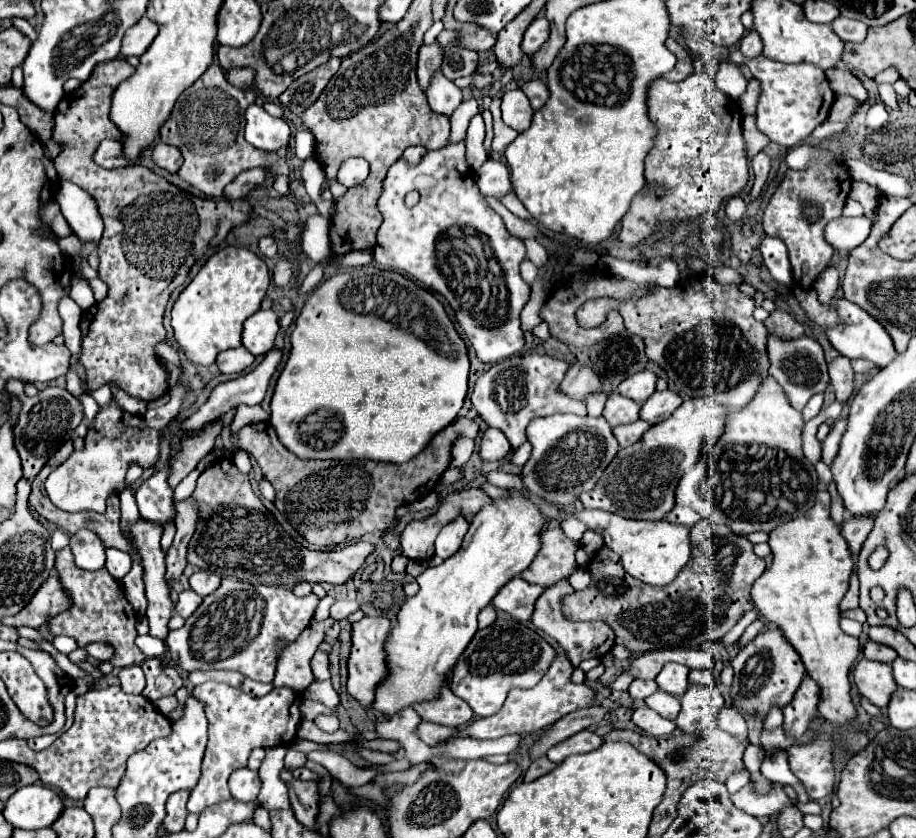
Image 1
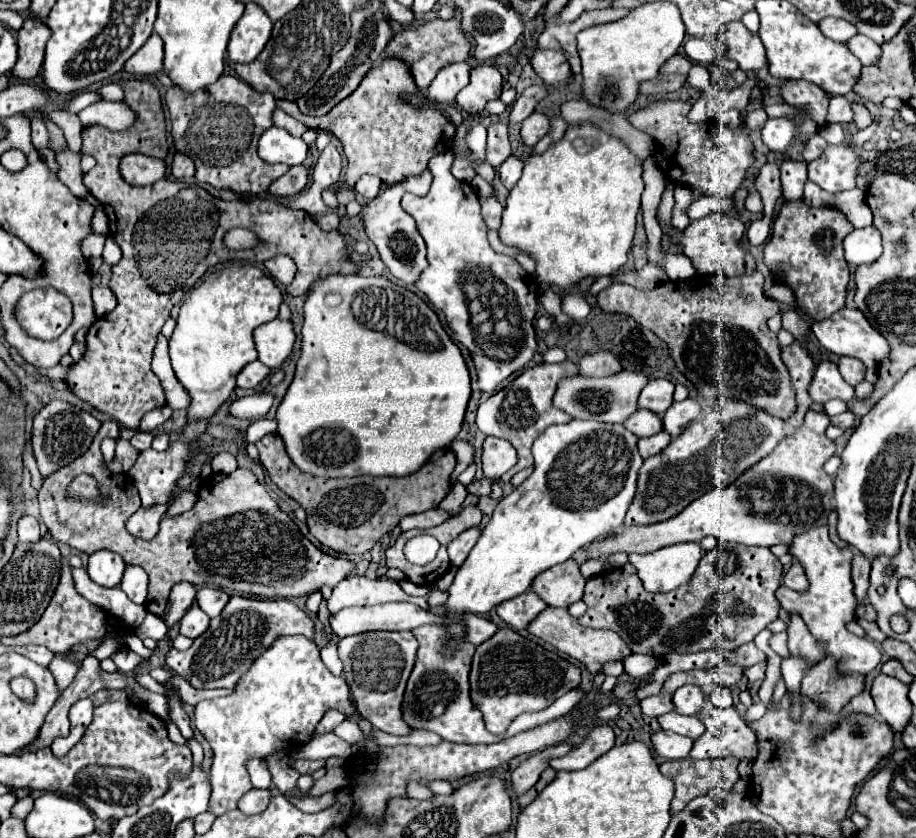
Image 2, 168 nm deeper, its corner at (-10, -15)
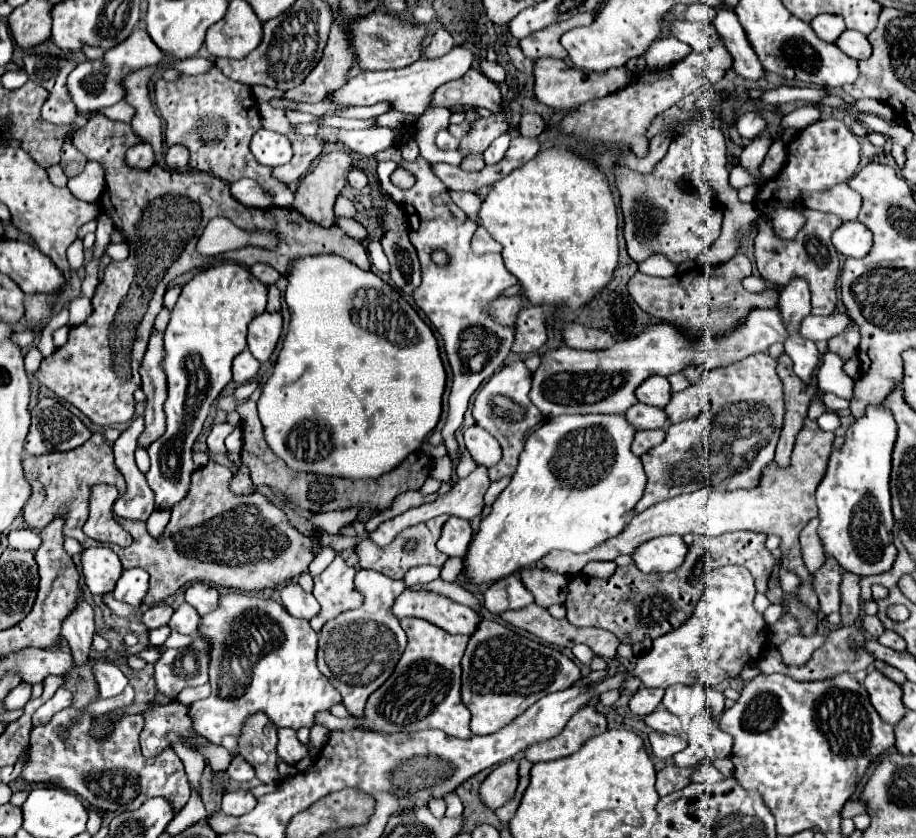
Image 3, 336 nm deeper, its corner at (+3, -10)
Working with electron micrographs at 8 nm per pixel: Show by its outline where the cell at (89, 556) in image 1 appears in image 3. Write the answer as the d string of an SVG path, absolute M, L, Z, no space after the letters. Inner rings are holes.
M92 547L82 551L82 573L92 595L104 595L114 589L122 573L122 563L112 549Z

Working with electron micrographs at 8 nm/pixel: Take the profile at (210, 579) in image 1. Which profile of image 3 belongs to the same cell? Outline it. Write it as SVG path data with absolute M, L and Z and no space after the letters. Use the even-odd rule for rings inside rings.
M192 583L186 589L186 603L190 603L200 617L214 611L218 607L218 599L220 599L218 589L208 583Z

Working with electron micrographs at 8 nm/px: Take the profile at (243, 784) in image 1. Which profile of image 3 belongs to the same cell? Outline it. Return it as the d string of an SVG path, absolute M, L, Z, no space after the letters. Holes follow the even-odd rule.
M238 789L222 797L222 811L226 811L228 815L244 815L254 809L254 803L256 797L248 789Z

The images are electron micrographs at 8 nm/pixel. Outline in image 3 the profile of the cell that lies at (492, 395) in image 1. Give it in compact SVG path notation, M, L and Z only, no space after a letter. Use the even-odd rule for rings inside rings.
M512 361L504 365L496 375L492 375L490 381L486 381L474 397L472 417L476 425L486 429L502 445L502 461L490 469L492 481L504 475L512 475L516 471L518 457L524 449L526 437L544 423L544 415L538 411L538 407L534 407L534 403L528 397L530 387L532 387L532 377L534 373L526 367L524 361Z

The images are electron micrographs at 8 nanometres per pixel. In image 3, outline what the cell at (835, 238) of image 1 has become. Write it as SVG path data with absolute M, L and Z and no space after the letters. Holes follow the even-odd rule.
M846 221L834 231L832 243L844 257L862 259L872 247L872 231L866 229L860 221Z

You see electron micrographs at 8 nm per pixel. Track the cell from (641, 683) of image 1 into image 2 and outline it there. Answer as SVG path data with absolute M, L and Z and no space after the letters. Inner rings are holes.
M661 692L661 694L657 694L657 696L651 696L651 698L641 700L641 710L643 710L645 716L661 716L661 714L671 712L671 710L673 710L671 694Z

